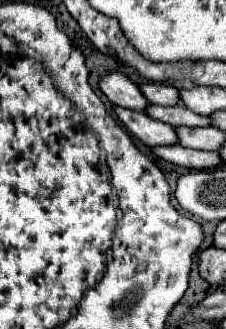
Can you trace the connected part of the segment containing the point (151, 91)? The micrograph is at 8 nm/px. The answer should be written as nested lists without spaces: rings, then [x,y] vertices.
[[[145,82],[145,84],[137,84],[137,86],[151,104],[159,104],[159,106],[179,104],[179,90],[173,86],[165,86],[165,84],[157,84],[157,82]]]

